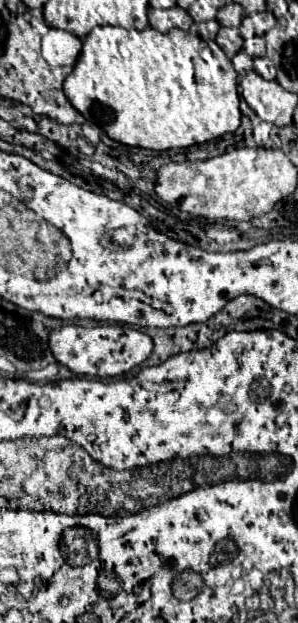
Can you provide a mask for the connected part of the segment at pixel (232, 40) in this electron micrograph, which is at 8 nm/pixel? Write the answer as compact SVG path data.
M221 26L215 42L219 44L219 48L221 48L229 58L233 58L233 56L243 48L243 38L241 38L241 34L239 34L237 28L223 28L223 26Z

